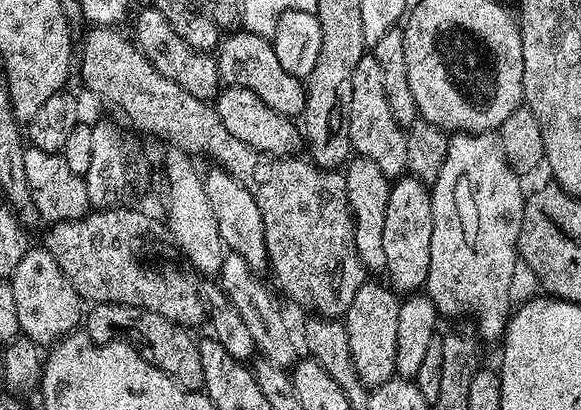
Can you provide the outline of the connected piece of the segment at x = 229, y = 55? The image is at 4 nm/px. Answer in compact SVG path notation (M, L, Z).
M245 29L235 30L221 40L216 51L220 77L226 87L243 87L252 89L268 109L276 109L276 113L298 117L306 109L306 89L303 80L297 79L288 69L276 61L274 44L265 35L254 35Z

